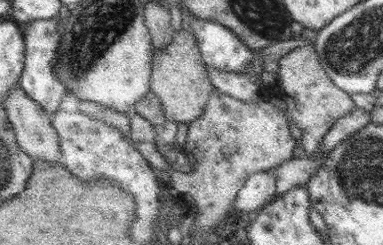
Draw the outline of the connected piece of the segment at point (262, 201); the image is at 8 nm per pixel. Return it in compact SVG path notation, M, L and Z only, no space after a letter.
M272 171L254 173L239 192L235 208L238 212L259 212L276 195L276 176Z

